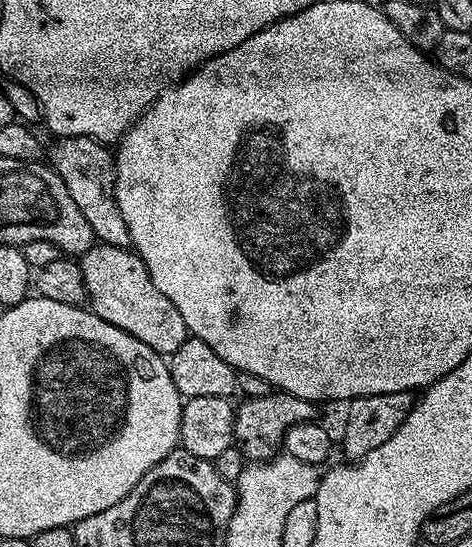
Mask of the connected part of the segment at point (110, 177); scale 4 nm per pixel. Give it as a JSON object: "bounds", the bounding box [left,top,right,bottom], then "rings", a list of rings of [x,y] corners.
{"bounds":[46,136,130,247],"rings":[[[86,136],[57,137],[53,146],[46,150],[46,158],[62,184],[66,184],[66,192],[70,192],[70,200],[78,204],[78,212],[86,216],[90,223],[93,239],[97,243],[127,247],[130,243],[130,232],[126,228],[126,220],[122,220],[122,212],[118,212],[118,200],[114,196],[116,183],[116,163],[114,154],[105,143]]]}

